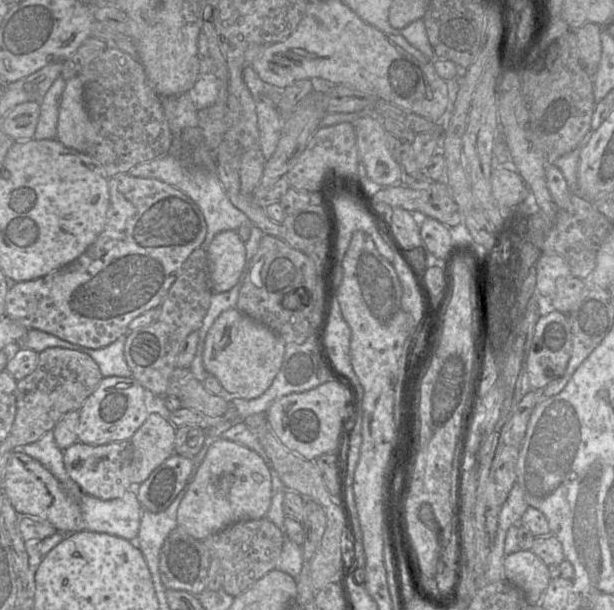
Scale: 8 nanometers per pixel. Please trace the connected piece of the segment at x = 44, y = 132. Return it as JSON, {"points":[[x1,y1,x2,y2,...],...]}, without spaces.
{"points":[[59,76,41,101,39,121,34,134,36,140,57,138,59,112,66,82]]}

